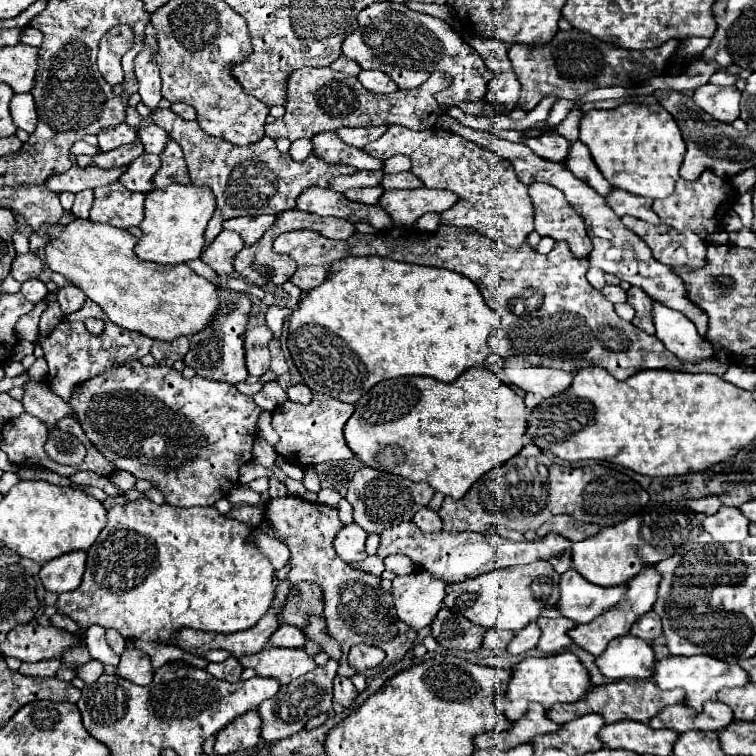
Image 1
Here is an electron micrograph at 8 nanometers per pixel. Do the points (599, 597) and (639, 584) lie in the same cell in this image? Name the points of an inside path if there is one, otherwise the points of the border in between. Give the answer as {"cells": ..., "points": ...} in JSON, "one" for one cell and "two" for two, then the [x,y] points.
{"cells":"two","points":[[577,624],[593,621],[602,613],[612,609],[621,600],[624,600],[626,586]]}

